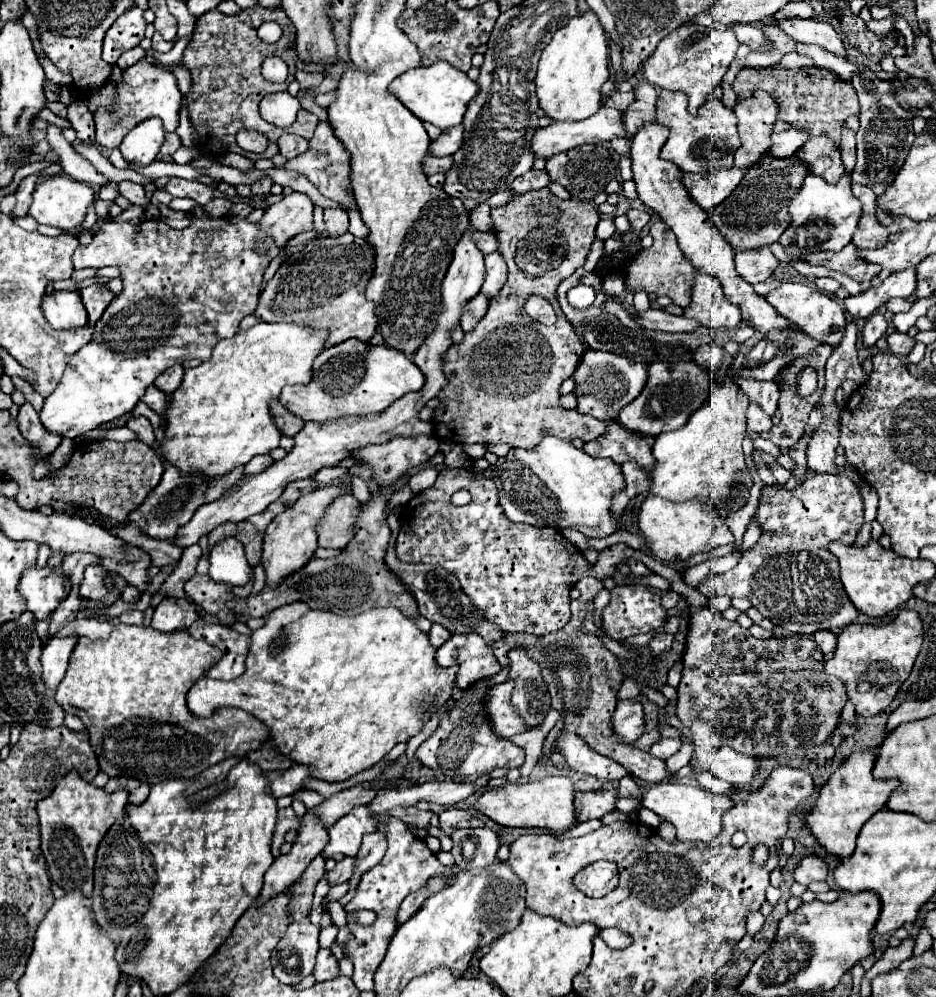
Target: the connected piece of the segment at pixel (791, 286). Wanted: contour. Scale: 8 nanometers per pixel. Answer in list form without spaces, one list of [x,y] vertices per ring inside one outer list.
[[[782,283],[778,289],[770,291],[766,295],[766,301],[782,315],[786,317],[790,323],[798,325],[804,333],[808,333],[808,337],[818,339],[822,343],[830,343],[830,345],[838,345],[840,337],[844,335],[844,325],[846,325],[846,315],[844,309],[840,307],[840,303],[836,303],[830,295],[804,285],[804,283]]]

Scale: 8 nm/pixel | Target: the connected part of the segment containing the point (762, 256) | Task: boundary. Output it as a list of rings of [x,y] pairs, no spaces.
[[[768,247],[738,251],[734,255],[734,261],[736,261],[736,271],[752,285],[768,279],[778,265],[778,259],[770,253]]]

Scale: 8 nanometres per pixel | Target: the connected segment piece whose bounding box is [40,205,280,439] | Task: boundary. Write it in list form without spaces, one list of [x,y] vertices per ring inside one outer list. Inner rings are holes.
[[[196,205],[188,217],[190,225],[186,229],[172,229],[164,219],[146,219],[142,223],[106,221],[100,225],[88,247],[80,245],[76,249],[72,257],[76,259],[76,271],[112,265],[120,269],[124,287],[122,293],[112,299],[100,321],[96,321],[90,343],[72,357],[60,383],[46,397],[40,411],[40,421],[48,427],[48,431],[74,439],[102,423],[132,413],[140,397],[150,385],[154,385],[160,373],[174,363],[184,363],[188,359],[206,361],[206,357],[212,355],[216,341],[232,337],[232,333],[238,331],[240,321],[256,311],[262,275],[270,261],[280,253],[280,247],[272,237],[266,237],[262,241],[266,249],[256,251],[256,235],[260,233],[260,225],[250,223],[248,219],[232,221],[228,215],[214,219],[200,205]]]

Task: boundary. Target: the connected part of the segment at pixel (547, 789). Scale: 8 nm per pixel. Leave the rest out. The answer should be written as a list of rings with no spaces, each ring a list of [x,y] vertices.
[[[544,777],[532,783],[506,783],[498,789],[488,789],[474,807],[506,827],[542,827],[564,833],[576,825],[574,795],[576,787],[568,777]]]

